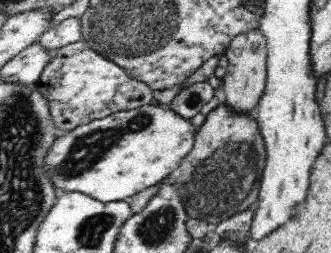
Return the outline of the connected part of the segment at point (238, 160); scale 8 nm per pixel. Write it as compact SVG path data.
M224 103L206 115L196 131L191 151L180 161L178 169L171 173L170 183L179 192L188 218L197 218L215 226L241 211L255 207L265 164L266 149L254 114L239 114Z

